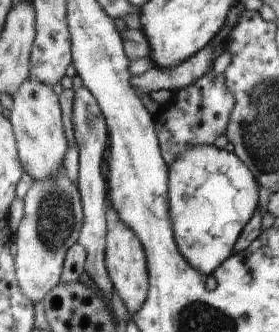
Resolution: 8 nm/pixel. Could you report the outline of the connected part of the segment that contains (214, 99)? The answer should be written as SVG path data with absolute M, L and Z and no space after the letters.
M210 70L186 89L175 91L172 100L161 105L154 115L159 145L167 165L170 167L194 145L216 145L216 139L224 137L224 133L227 133L234 109L235 94L228 89L222 73L213 73Z

